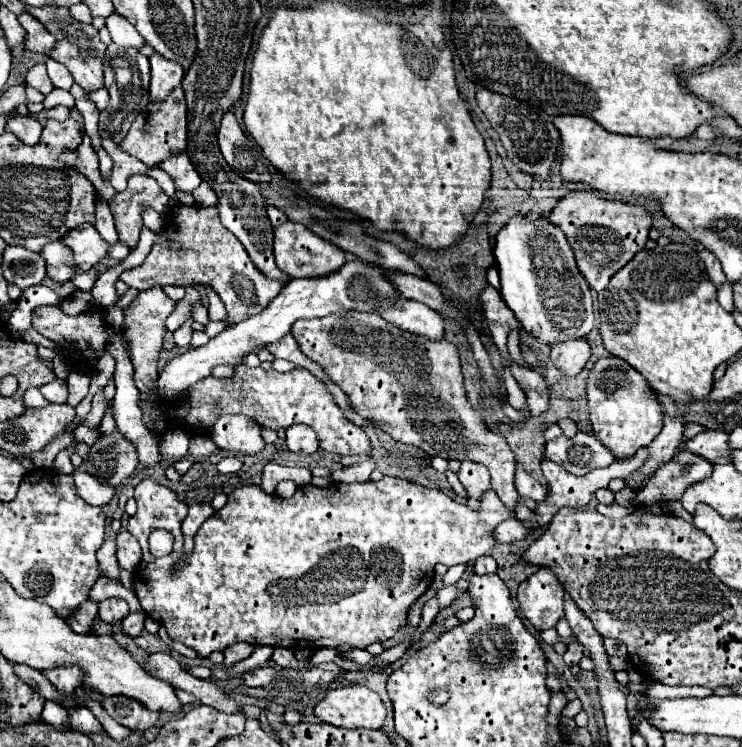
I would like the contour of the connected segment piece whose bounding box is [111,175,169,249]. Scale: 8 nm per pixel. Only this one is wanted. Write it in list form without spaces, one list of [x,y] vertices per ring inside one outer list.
[[[133,175],[127,189],[111,199],[119,241],[135,249],[143,227],[143,209],[153,207],[157,213],[165,213],[167,201],[169,197],[151,175]]]

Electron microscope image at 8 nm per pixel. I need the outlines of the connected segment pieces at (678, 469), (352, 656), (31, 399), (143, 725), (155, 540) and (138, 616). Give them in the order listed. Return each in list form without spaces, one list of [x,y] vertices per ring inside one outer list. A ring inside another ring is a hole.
[[[681,451],[655,471],[655,477],[641,491],[637,491],[637,499],[641,505],[649,505],[659,499],[679,499],[689,485],[705,481],[711,473],[713,465],[707,459],[701,459],[691,451]]]
[[[351,649],[351,651],[347,651],[345,655],[349,657],[349,661],[355,661],[355,663],[359,663],[359,665],[367,665],[367,663],[371,663],[371,661],[375,659],[375,655],[371,655],[371,653],[365,651],[365,649]]]
[[[31,387],[29,391],[25,391],[25,405],[27,407],[45,407],[45,403],[49,403],[49,401],[45,401],[45,397],[41,395],[41,391],[35,387]]]
[[[113,695],[103,697],[101,707],[123,727],[129,727],[133,731],[145,731],[153,727],[159,719],[159,713],[149,711],[147,707],[141,707],[137,699],[125,699],[125,695]]]
[[[163,529],[155,530],[149,538],[150,551],[157,558],[166,556],[172,551],[173,542],[171,533]]]
[[[143,611],[129,613],[125,617],[125,621],[123,621],[123,633],[125,635],[131,635],[131,637],[137,637],[143,631],[143,623],[145,623],[145,613]]]

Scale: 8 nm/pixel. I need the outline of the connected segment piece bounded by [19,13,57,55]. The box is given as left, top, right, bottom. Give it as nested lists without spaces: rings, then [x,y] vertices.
[[[31,13],[19,15],[19,23],[27,31],[27,35],[25,35],[25,49],[49,55],[51,49],[55,47],[57,39],[43,27],[43,23],[39,23]]]

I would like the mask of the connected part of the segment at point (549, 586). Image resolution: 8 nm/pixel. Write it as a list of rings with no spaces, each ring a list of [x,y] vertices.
[[[539,567],[537,573],[533,573],[531,577],[527,577],[519,589],[517,589],[517,601],[519,601],[519,607],[523,611],[523,615],[531,621],[531,625],[537,629],[537,631],[543,631],[543,629],[549,629],[549,627],[555,627],[555,623],[563,617],[563,585],[559,583],[559,579],[553,575],[553,571],[549,571],[547,567]]]

